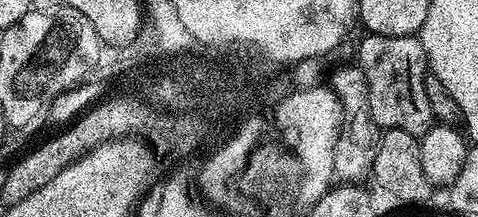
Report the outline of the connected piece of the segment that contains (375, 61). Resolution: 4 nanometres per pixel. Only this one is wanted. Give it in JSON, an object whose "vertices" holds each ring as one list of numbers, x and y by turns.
{"vertices":[[367,34,359,42,357,64,368,82,369,107,373,120,383,130,404,130,421,136,433,125,426,78,429,75,427,51,415,36]]}

